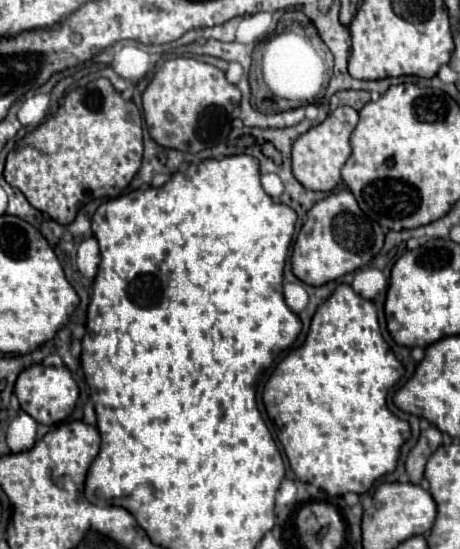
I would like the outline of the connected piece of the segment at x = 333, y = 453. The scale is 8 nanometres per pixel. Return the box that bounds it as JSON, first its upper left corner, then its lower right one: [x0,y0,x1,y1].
[262,284,410,496]

